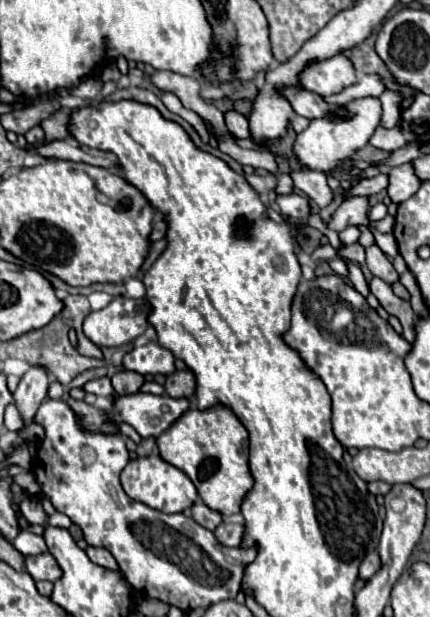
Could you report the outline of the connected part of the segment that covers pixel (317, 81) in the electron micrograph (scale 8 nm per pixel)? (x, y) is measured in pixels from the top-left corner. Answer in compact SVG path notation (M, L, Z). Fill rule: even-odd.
M337 54L327 60L309 62L299 72L299 82L319 96L329 96L341 92L345 86L355 84L355 70L343 54Z

